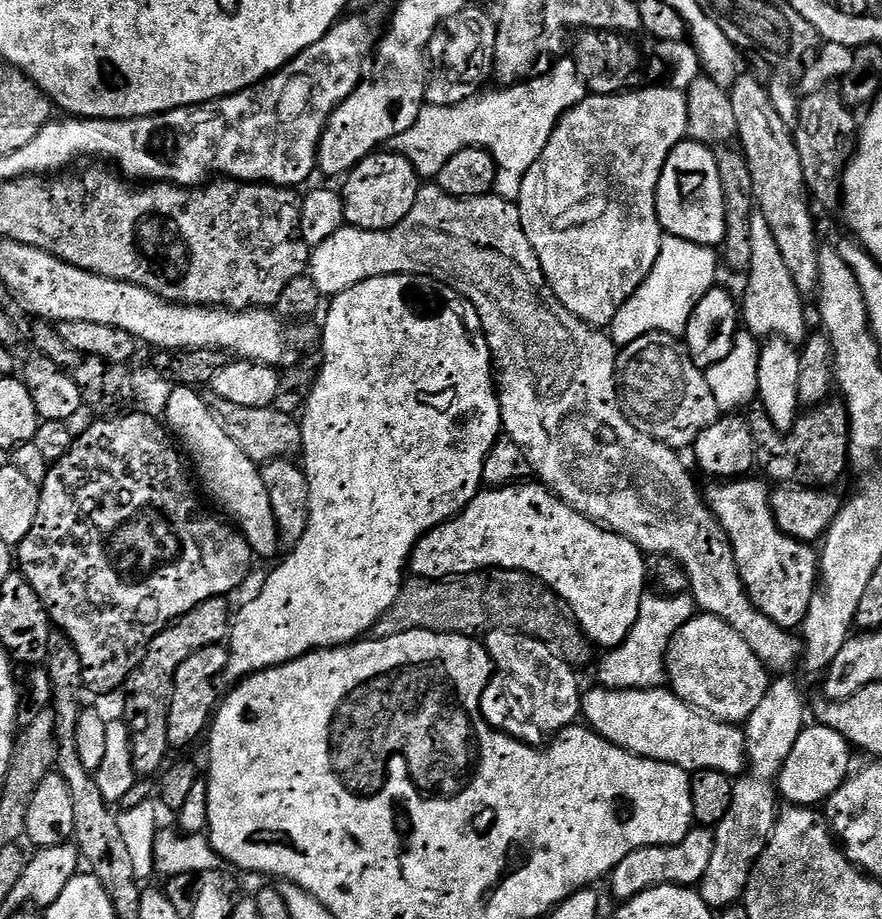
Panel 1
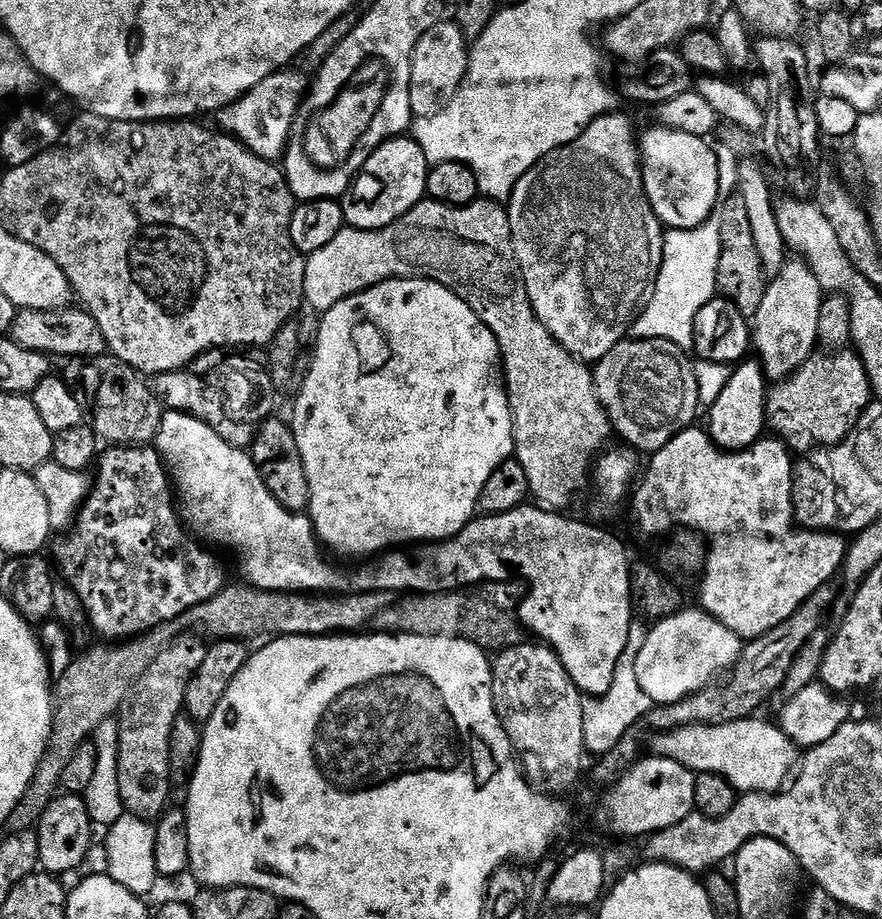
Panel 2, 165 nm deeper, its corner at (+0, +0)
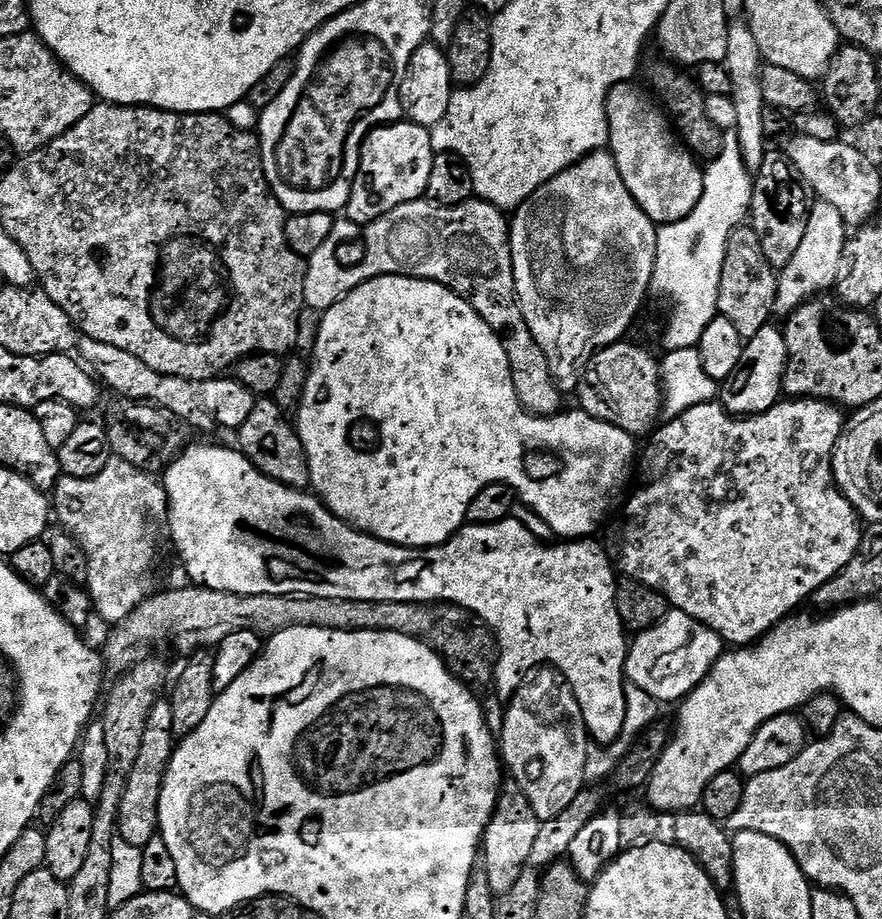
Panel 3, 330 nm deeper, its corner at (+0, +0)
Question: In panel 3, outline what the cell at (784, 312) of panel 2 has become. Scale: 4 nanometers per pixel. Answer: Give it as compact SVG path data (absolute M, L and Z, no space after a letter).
M816 200L806 222L806 232L794 251L788 265L779 269L776 282L776 312L790 314L806 301L827 293L838 278L838 258L842 258L842 246L846 239L846 225L842 214L830 206L830 202Z

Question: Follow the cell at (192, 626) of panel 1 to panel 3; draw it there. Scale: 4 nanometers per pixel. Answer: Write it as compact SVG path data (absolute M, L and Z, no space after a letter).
M161 698L154 710L150 710L150 718L146 718L146 734L142 734L142 751L134 762L134 770L130 770L130 782L126 782L126 794L122 794L122 806L116 815L119 839L130 842L130 846L141 850L146 846L146 842L157 839L158 836L162 782L174 751L173 730L174 717L170 714L170 706L167 699Z

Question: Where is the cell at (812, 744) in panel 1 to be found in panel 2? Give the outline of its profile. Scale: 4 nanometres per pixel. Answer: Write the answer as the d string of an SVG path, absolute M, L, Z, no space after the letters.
M749 718L718 726L691 724L685 728L675 728L672 732L661 732L651 737L650 752L653 756L678 762L694 774L709 772L725 776L740 794L778 792L797 771L798 749L796 743L786 738L777 723L760 719Z

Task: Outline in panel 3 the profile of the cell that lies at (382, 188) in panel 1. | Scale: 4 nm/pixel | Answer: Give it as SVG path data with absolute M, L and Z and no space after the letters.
M397 122L372 129L364 139L355 165L356 177L348 199L347 219L361 226L371 224L390 210L421 199L428 191L433 155L432 133L422 126Z

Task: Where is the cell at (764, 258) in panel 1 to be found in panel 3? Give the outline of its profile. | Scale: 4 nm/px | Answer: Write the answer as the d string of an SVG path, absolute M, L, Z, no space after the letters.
M740 22L740 24L729 23L728 37L726 38L726 58L723 66L730 76L730 82L733 83L731 98L736 113L738 113L735 130L741 146L741 158L743 158L749 173L755 174L762 166L766 153L766 146L764 146L766 145L766 139L762 126L762 116L766 105L762 82L760 81L762 57L758 50L758 42L754 39L754 34L746 22Z

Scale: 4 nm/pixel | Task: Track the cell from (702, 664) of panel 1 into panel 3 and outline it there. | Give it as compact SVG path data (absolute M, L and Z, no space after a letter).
M670 610L666 618L631 641L624 670L627 683L646 690L656 701L680 702L706 679L721 656L722 641L717 632L690 618L690 614Z

